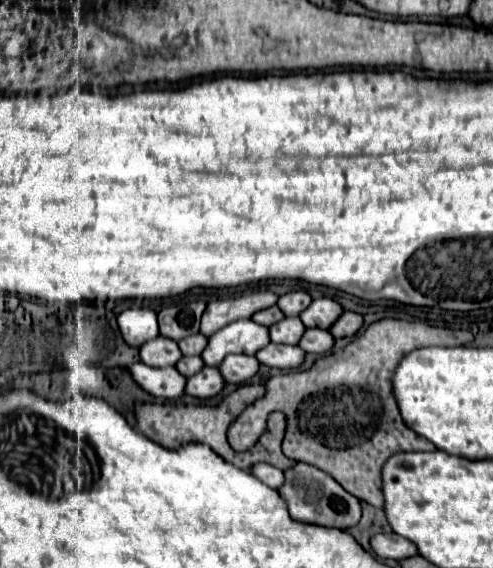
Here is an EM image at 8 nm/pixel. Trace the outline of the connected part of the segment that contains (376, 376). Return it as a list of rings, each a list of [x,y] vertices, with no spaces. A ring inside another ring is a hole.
[[[379,320],[367,328],[357,340],[353,340],[349,346],[343,348],[341,354],[329,354],[315,362],[315,366],[307,372],[291,372],[283,376],[273,376],[267,382],[267,394],[253,402],[229,428],[229,444],[231,448],[243,452],[247,448],[253,448],[263,434],[267,416],[275,410],[281,410],[287,416],[287,432],[283,440],[283,454],[295,462],[311,464],[329,476],[333,476],[349,494],[355,498],[375,506],[383,508],[383,484],[381,484],[381,468],[383,464],[395,454],[395,452],[433,452],[437,450],[435,444],[431,444],[427,438],[415,434],[401,418],[401,412],[397,408],[397,400],[393,394],[393,374],[399,362],[405,354],[409,354],[415,348],[423,346],[467,346],[473,342],[473,334],[467,330],[449,330],[449,328],[435,328],[423,322],[405,322],[405,320]]]

